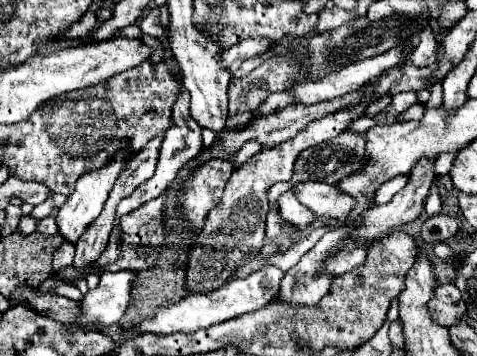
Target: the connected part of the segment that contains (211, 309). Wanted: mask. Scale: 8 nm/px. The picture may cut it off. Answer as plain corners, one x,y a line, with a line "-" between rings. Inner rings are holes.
265,266
257,272
251,272
245,278
235,278
233,282
227,282
223,288
213,290
211,294
187,294
183,300
179,300
173,306
163,308
159,314
155,314
149,320
143,320
139,326
135,326
135,332
155,332
155,334
173,334
173,332
195,332
201,328
209,328
213,324
237,318
241,314
259,310
267,306
273,298
277,298
279,284
283,280
285,272
275,266

